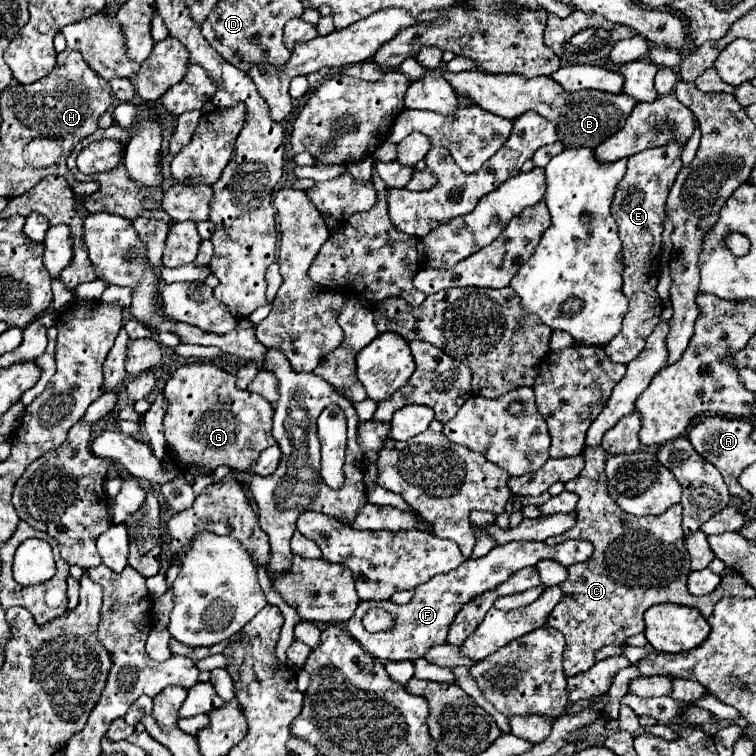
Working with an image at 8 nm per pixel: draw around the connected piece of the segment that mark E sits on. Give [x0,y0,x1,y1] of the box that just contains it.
[603,143,681,363]

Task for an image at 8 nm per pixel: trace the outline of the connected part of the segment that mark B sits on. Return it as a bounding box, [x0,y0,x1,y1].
[441,69,635,149]

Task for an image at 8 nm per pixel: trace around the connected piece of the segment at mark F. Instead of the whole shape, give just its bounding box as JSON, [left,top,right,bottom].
[343,541,593,661]

